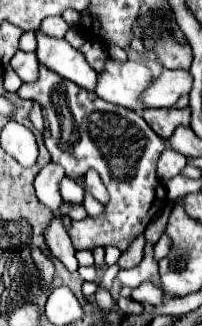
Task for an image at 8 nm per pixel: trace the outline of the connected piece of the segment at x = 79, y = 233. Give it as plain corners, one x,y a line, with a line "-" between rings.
43,65
39,67
39,81
23,83
21,89
27,89
21,93
25,99
39,101
43,109
43,137
51,161
61,165
67,171
67,177
83,177
83,173
95,169
109,191
111,201
105,205
105,215
73,221
69,235
75,249
115,245
121,251
127,251
149,225
149,209
167,196
166,189
159,189
161,183
155,171
157,157
167,147
165,141
137,111
107,103
95,93
87,93
87,89
79,89
75,83
57,77

